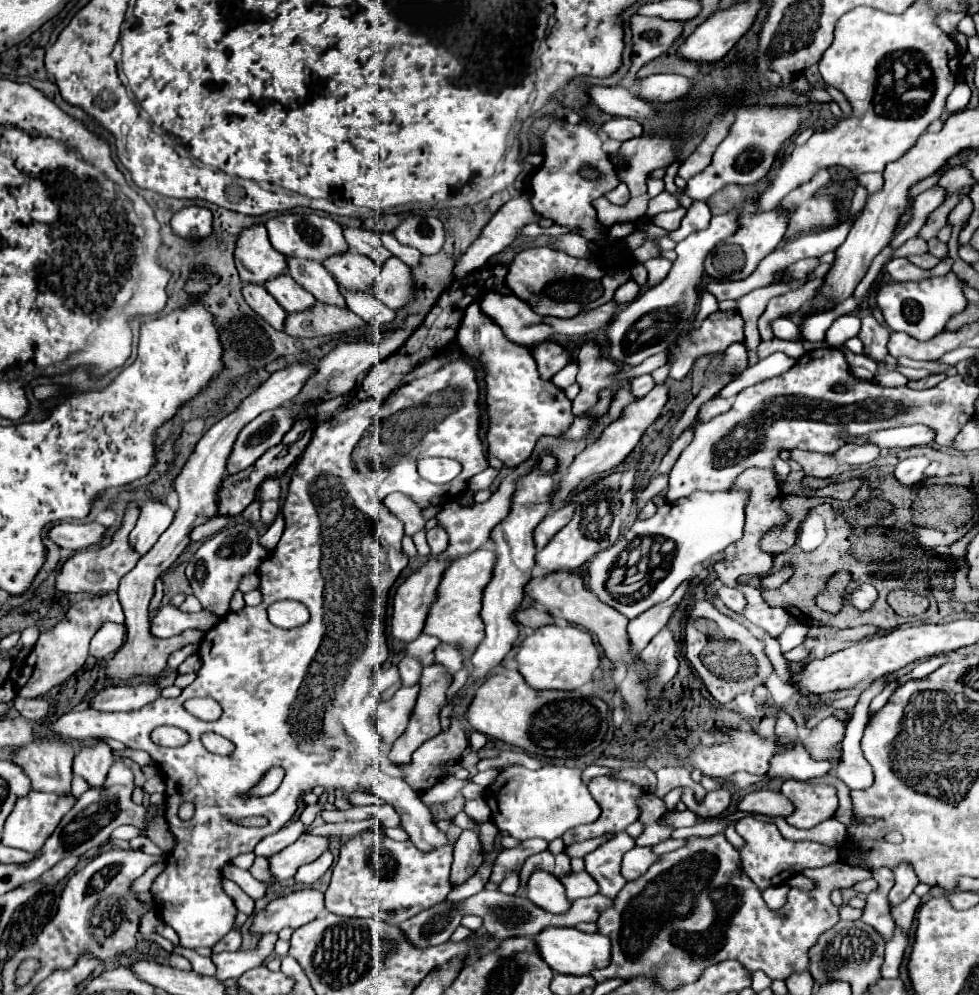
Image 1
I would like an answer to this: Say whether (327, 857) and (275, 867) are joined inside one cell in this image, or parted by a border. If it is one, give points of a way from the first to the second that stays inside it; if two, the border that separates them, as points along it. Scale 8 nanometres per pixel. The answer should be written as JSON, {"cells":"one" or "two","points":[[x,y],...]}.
{"cells":"two","points":[[294,881],[295,872],[298,872],[302,865],[313,863],[329,848]]}

